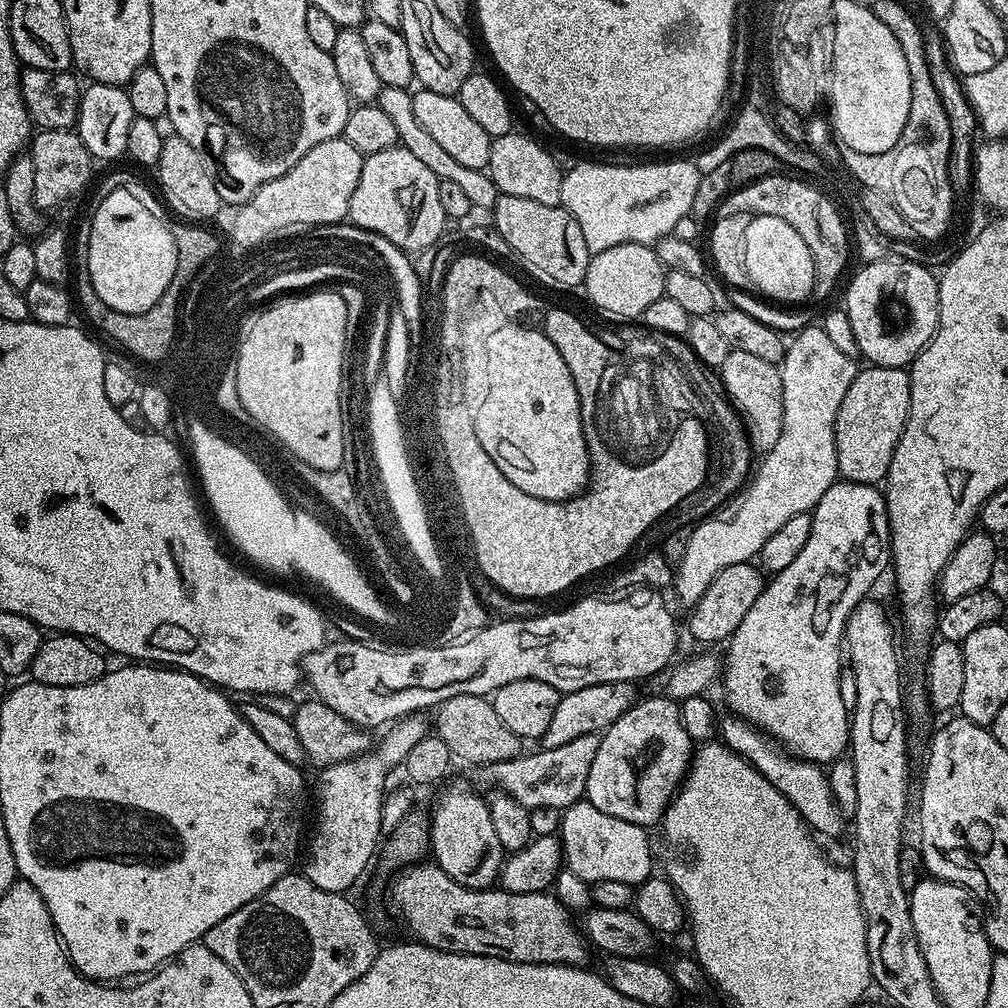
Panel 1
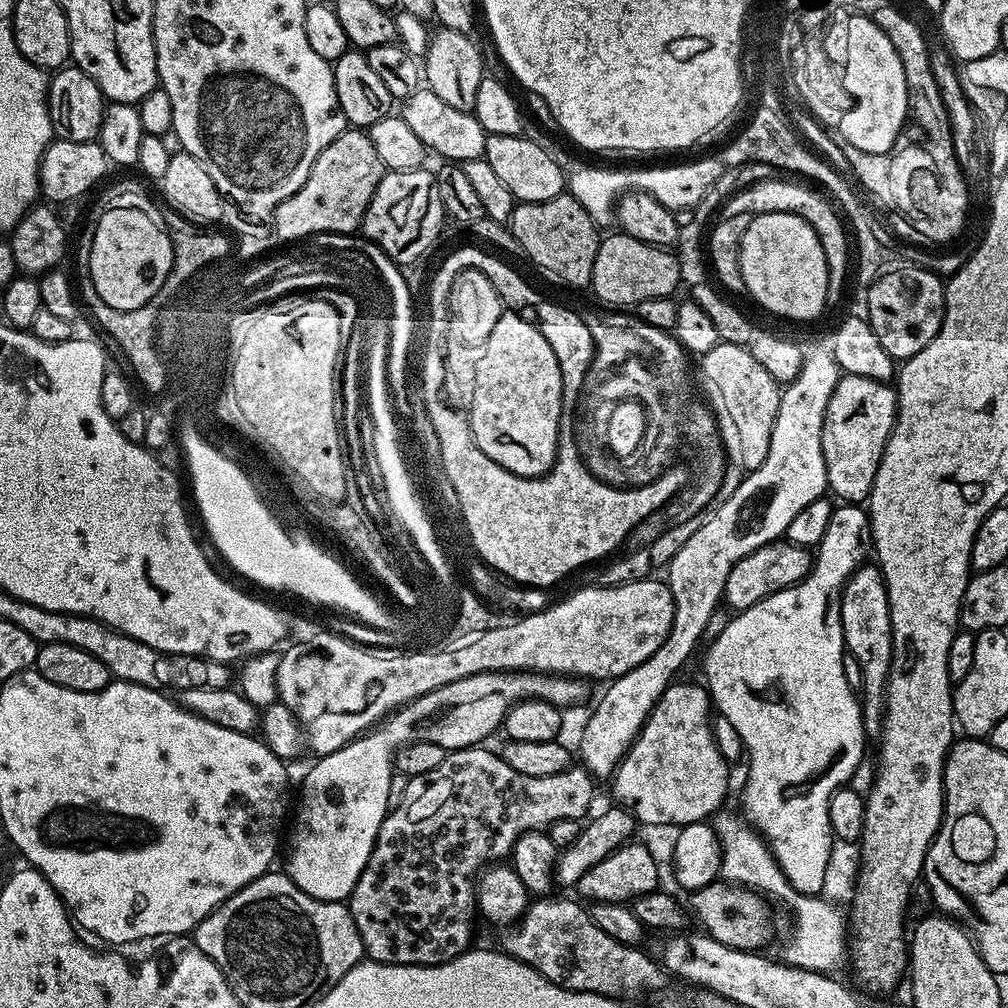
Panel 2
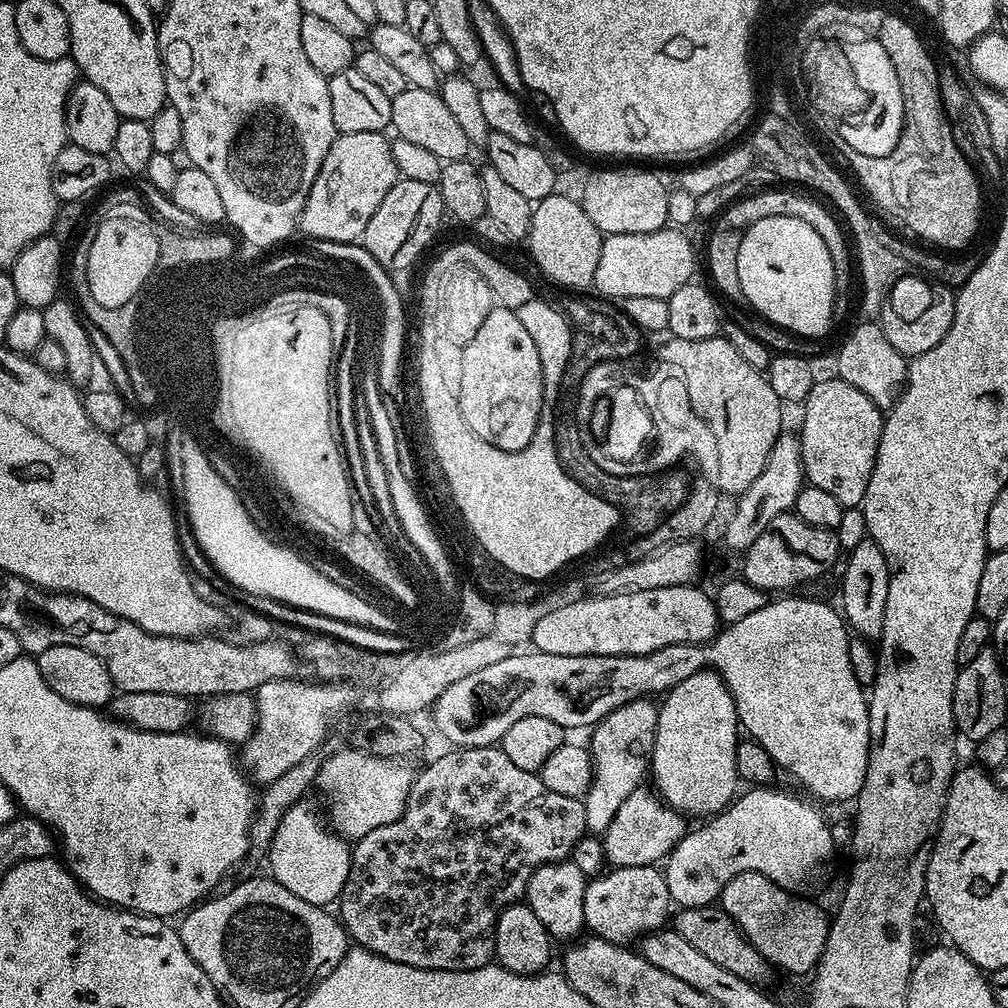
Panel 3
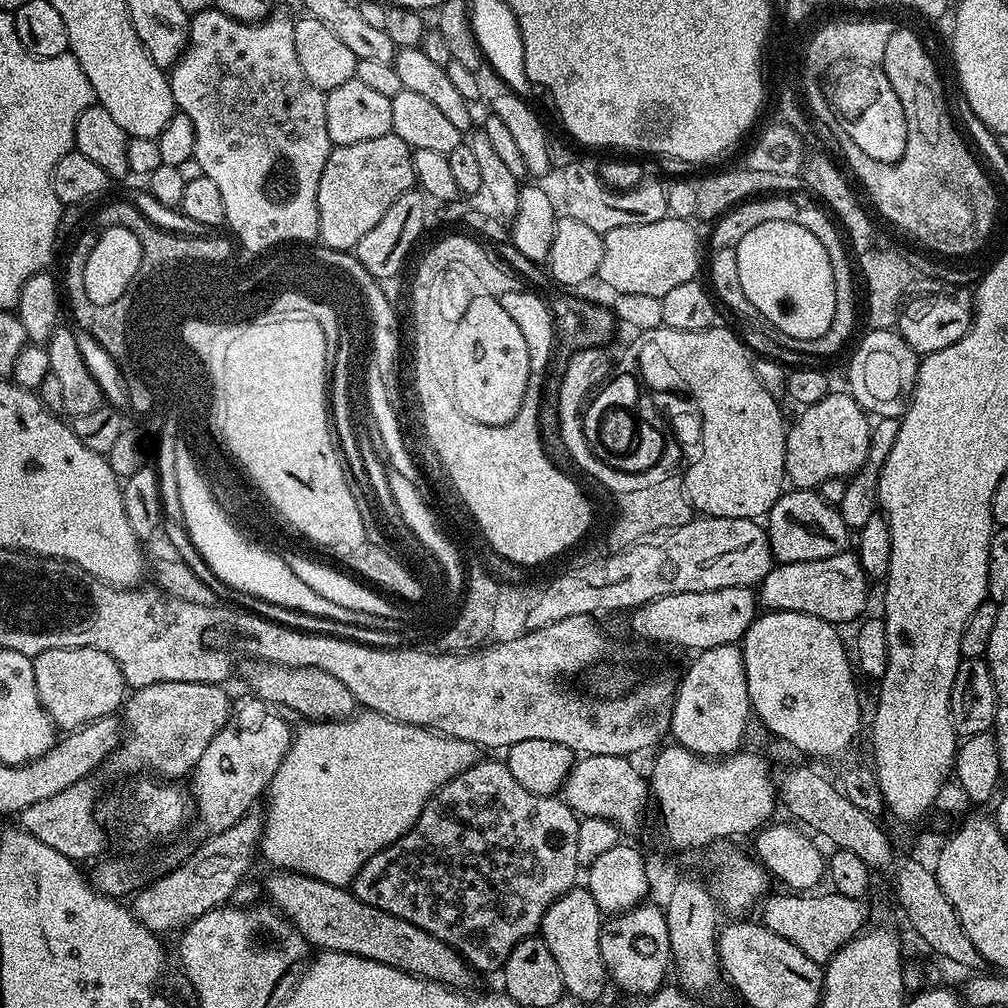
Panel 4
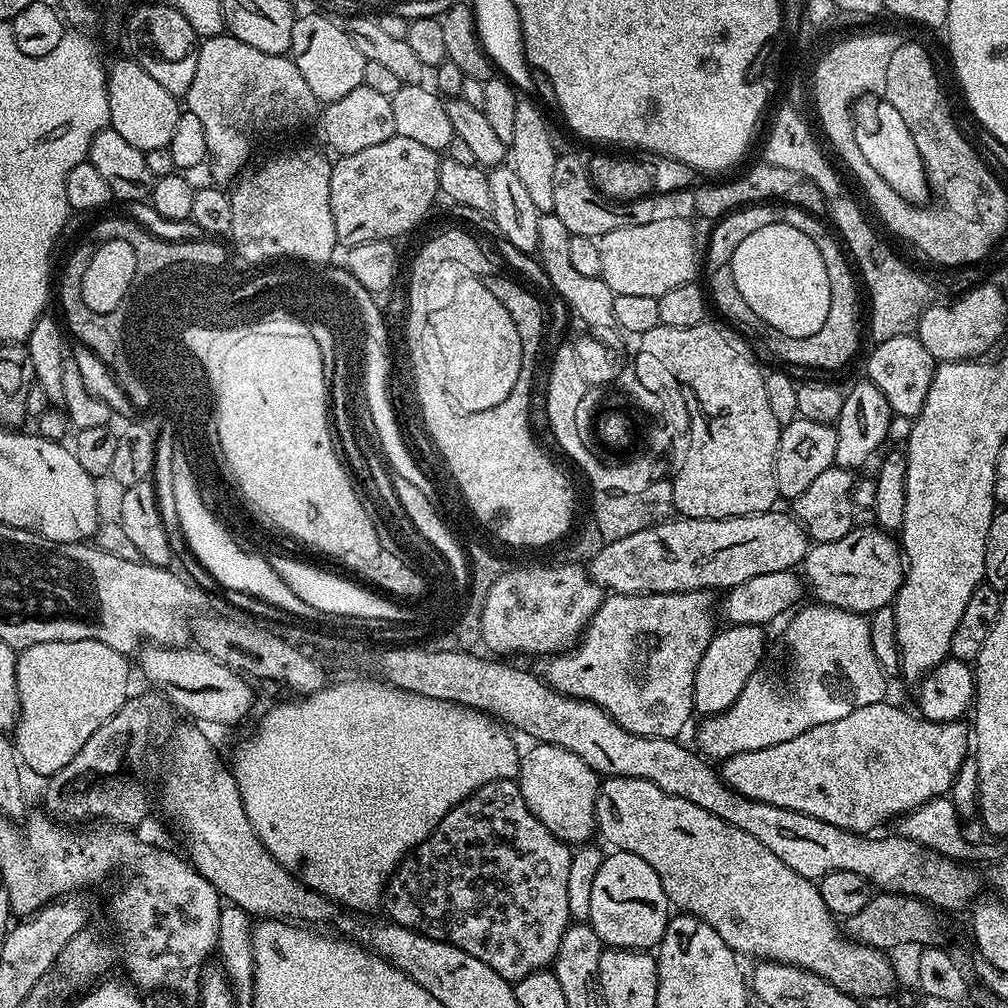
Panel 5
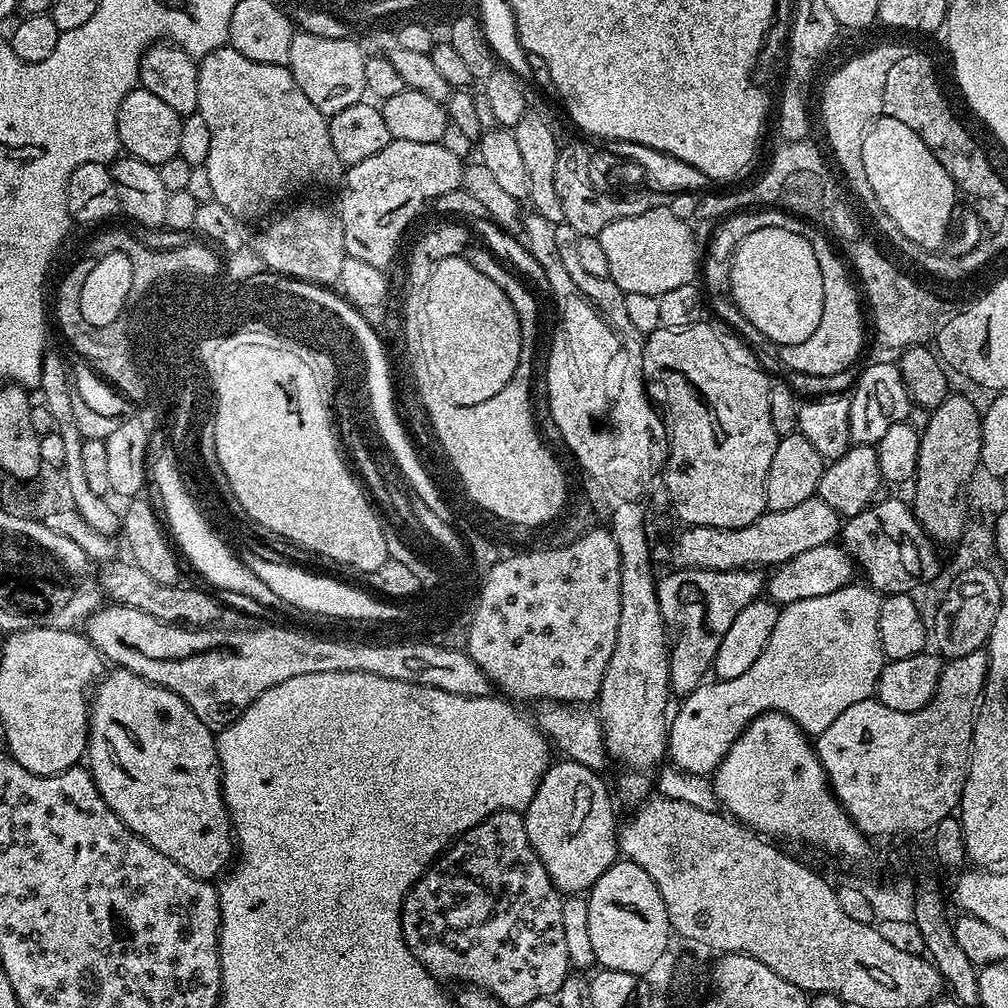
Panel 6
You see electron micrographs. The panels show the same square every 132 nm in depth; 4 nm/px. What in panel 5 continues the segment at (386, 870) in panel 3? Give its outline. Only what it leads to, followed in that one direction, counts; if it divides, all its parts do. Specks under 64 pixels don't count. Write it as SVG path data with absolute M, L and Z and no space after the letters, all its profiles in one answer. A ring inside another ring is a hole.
M495 780L474 790L474 794L467 796L461 804L455 804L446 814L446 818L442 818L438 822L436 829L417 848L413 848L404 857L395 872L388 877L382 903L384 903L385 910L388 911L385 912L387 919L392 923L412 928L430 939L448 941L454 947L460 947L466 953L474 954L474 958L486 962L486 966L498 970L498 974L502 974L502 978L515 982L526 978L526 974L547 969L558 954L558 946L562 946L562 934L570 923L566 906L566 881L570 875L572 853L573 849L569 845L556 837L538 818L534 818L534 814L530 814L516 780Z

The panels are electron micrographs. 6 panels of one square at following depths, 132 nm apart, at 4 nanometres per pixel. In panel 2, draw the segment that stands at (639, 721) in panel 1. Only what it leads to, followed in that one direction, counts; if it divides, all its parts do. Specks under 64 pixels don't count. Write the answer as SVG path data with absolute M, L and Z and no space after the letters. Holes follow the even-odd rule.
M673 682L668 685L668 689L662 694L662 698L658 698L658 702L654 706L654 710L646 718L646 722L642 726L642 730L638 734L638 738L630 746L630 750L622 758L622 762L616 771L610 777L610 785L612 784L612 792L616 795L615 803L619 807L625 808L630 815L635 816L641 825L644 824L676 824L675 826L683 826L685 824L698 824L707 821L709 818L715 817L716 813L721 811L724 799L728 796L728 768L729 761L722 758L722 754L718 750L718 746L712 737L712 720L708 716L708 708L710 712L710 697L707 687L696 684L679 684Z

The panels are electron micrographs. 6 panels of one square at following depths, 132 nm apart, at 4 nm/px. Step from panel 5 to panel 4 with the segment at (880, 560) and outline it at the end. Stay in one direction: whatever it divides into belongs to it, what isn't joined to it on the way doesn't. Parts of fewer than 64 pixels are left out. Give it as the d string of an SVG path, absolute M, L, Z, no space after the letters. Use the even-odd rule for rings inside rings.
M855 551L834 554L834 558L818 558L818 562L773 563L758 585L758 604L770 612L797 612L822 618L837 626L845 626L865 615L870 581L862 570Z

